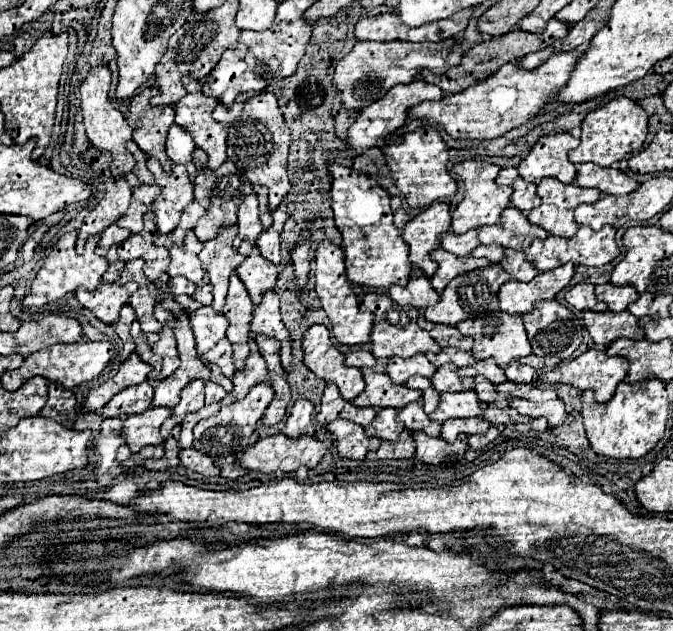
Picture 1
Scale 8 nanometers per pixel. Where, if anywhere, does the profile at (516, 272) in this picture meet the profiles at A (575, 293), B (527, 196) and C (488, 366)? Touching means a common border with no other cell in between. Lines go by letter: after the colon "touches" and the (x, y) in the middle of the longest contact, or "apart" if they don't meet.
A: apart
B: apart
C: apart

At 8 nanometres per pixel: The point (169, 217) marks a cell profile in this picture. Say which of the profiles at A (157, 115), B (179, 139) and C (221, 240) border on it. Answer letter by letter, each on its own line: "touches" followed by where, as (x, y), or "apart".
A: touches (162, 166)
B: touches (185, 169)
C: apart

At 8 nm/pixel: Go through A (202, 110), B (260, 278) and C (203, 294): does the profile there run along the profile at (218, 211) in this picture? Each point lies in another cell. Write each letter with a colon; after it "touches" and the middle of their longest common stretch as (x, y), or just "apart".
A: touches (218, 167)
B: apart
C: apart

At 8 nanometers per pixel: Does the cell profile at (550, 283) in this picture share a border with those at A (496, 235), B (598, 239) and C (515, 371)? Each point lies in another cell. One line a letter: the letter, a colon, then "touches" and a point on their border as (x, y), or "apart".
A: apart
B: touches (558, 266)
C: apart

